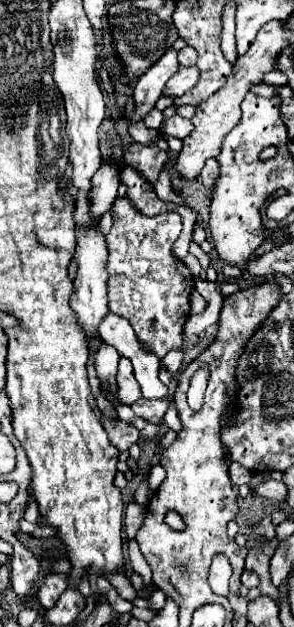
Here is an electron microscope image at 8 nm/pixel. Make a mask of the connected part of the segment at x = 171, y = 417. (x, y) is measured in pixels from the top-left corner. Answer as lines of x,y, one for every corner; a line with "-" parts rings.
172,399
168,403
168,411
164,415
164,425
168,429
172,429
172,431
180,431
182,429
182,423
180,423
180,417
178,417
178,409
176,409
176,405
174,405

